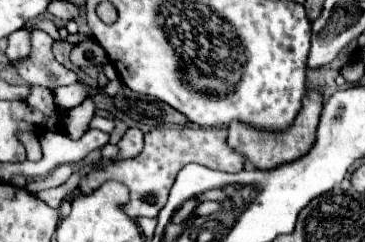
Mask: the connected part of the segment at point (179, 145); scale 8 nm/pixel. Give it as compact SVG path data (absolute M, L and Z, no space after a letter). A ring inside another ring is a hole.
M153 129L145 135L145 147L137 157L107 161L95 169L91 169L85 177L81 177L77 195L89 195L105 181L119 181L129 189L129 201L123 205L123 211L131 217L157 217L169 197L169 189L175 183L177 173L187 163L201 163L209 169L237 173L243 169L245 157L235 153L227 145L227 129Z

